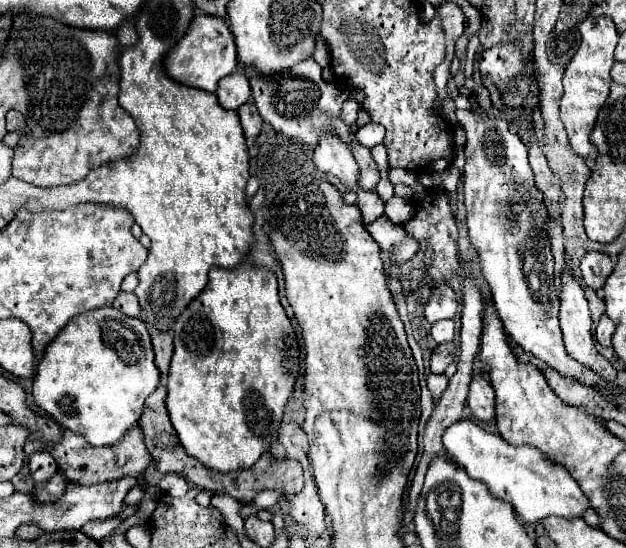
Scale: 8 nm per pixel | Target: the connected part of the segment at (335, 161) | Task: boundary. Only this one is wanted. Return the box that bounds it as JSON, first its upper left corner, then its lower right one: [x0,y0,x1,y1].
[314,132,358,204]

